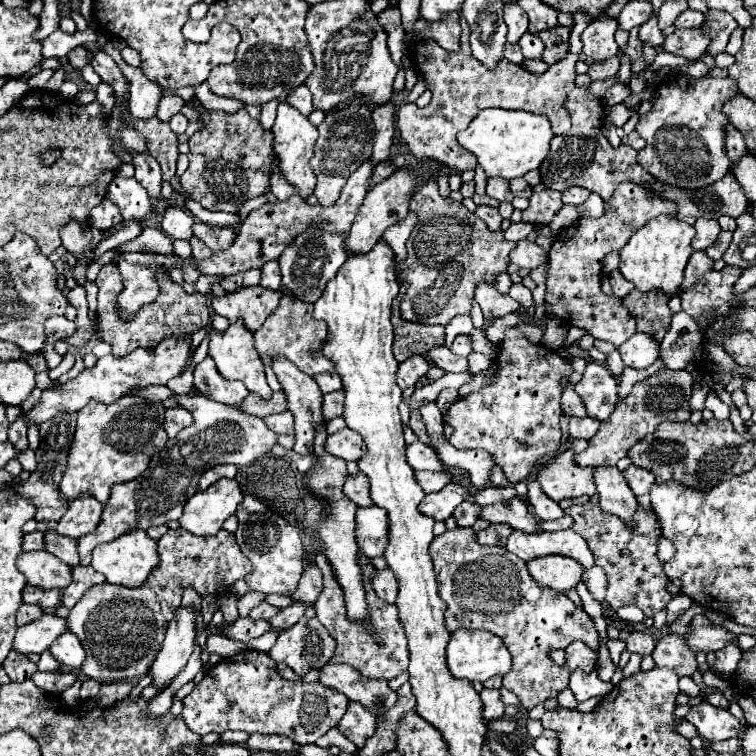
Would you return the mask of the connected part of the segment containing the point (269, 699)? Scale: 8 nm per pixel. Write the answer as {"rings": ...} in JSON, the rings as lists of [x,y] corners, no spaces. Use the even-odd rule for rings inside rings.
{"rings":[[[244,650],[212,666],[182,702],[182,718],[198,736],[210,732],[222,734],[226,730],[242,730],[282,734],[292,738],[300,746],[316,742],[330,728],[338,726],[348,708],[348,700],[342,692],[324,688],[324,684],[320,682],[296,684],[284,680],[278,674],[276,664],[270,660],[268,652],[258,650]]]}

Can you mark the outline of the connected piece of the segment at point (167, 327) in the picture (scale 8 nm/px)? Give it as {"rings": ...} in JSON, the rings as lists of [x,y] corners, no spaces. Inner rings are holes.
{"rings":[[[104,266],[96,278],[98,286],[98,328],[102,330],[102,340],[112,344],[114,356],[126,356],[126,344],[136,346],[156,346],[164,336],[176,334],[194,334],[200,326],[210,324],[210,304],[208,298],[202,294],[186,294],[184,288],[176,282],[172,282],[168,276],[158,276],[158,284],[162,294],[156,298],[154,304],[144,306],[132,320],[122,320],[114,312],[116,294],[122,290],[122,280],[116,266]]]}

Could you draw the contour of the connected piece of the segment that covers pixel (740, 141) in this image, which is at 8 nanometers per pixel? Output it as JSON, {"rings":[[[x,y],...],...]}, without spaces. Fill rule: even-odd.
{"rings":[[[728,126],[726,150],[728,150],[728,156],[730,156],[730,162],[732,162],[732,164],[736,164],[736,160],[742,160],[742,158],[748,154],[742,132],[736,130],[736,128],[732,128],[732,126]]]}

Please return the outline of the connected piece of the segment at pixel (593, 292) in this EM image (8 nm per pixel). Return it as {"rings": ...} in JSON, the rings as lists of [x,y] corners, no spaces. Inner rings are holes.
{"rings":[[[620,184],[614,198],[606,204],[606,214],[598,220],[578,218],[572,226],[558,232],[550,248],[550,270],[546,278],[546,296],[544,296],[544,320],[558,318],[566,320],[570,326],[586,328],[596,340],[612,342],[616,348],[624,344],[630,336],[636,334],[636,320],[622,306],[622,300],[616,296],[606,296],[600,290],[602,260],[608,252],[620,250],[630,236],[646,224],[646,220],[660,214],[676,216],[676,206],[672,202],[654,200],[648,192],[636,184]]]}

